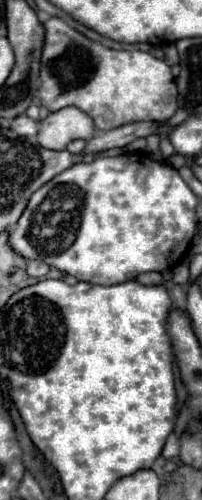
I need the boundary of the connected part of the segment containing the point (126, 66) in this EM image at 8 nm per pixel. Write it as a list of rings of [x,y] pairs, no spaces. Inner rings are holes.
[[[60,18],[44,22],[46,42],[40,68],[40,102],[50,112],[68,104],[86,112],[98,130],[112,130],[124,124],[144,120],[168,120],[178,108],[178,90],[174,74],[164,60],[148,52],[126,52],[106,48]]]

